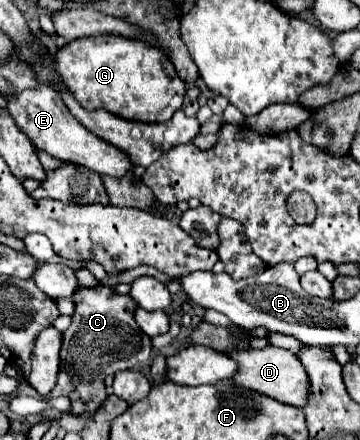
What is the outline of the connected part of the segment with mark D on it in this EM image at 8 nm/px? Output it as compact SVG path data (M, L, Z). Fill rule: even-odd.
M266 346L262 350L234 348L226 354L230 354L230 358L234 358L234 362L238 362L238 366L240 366L238 374L234 374L234 378L232 378L234 386L242 386L246 390L266 394L278 402L286 402L288 406L302 408L306 404L308 376L306 376L306 372L304 372L304 368L302 368L302 364L294 352L278 348L278 346Z

